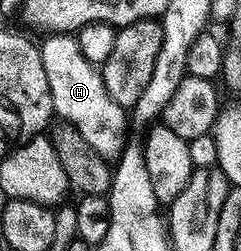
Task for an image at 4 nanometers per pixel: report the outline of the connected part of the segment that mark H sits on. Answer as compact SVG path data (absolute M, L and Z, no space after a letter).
M46 37L40 43L42 62L45 75L48 77L49 93L52 95L55 114L61 119L77 127L80 135L91 144L92 149L101 157L112 161L120 157L126 146L124 135L128 132L128 115L125 108L115 103L103 85L101 72L84 59L80 51L77 38L74 37Z

